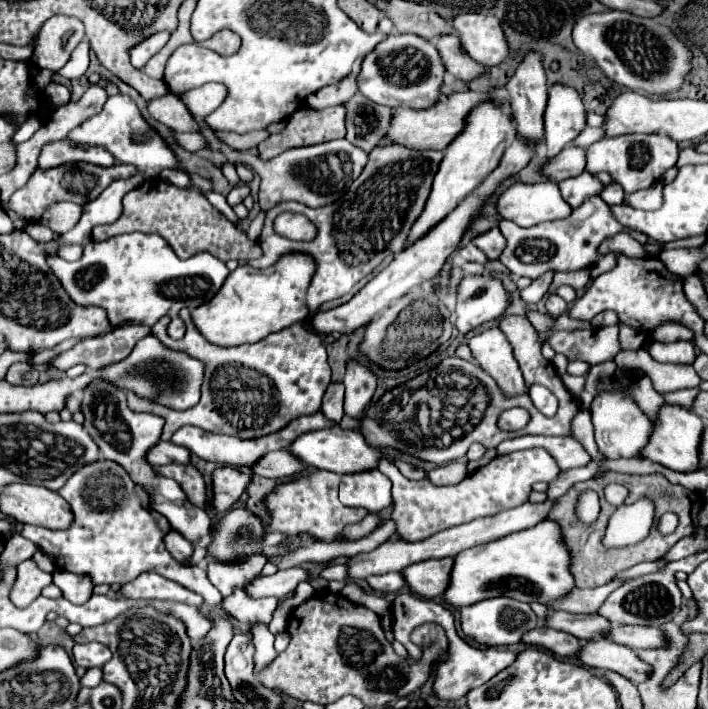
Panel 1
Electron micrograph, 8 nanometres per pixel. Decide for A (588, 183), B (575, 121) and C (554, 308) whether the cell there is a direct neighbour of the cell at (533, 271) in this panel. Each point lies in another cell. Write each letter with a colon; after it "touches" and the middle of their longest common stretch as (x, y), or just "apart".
A: touches (585, 200)
B: apart
C: apart

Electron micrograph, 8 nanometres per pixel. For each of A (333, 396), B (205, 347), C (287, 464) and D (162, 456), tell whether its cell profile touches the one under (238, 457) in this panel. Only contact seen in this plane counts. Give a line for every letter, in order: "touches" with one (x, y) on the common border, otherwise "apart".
A: touches (325, 416)
B: touches (239, 438)
C: touches (267, 453)
D: touches (184, 446)

